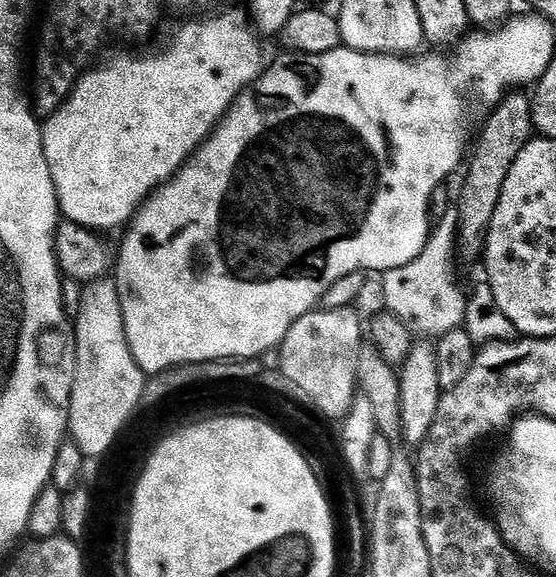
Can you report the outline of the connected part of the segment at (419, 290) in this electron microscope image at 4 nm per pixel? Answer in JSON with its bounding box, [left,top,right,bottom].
[382,209,467,337]

